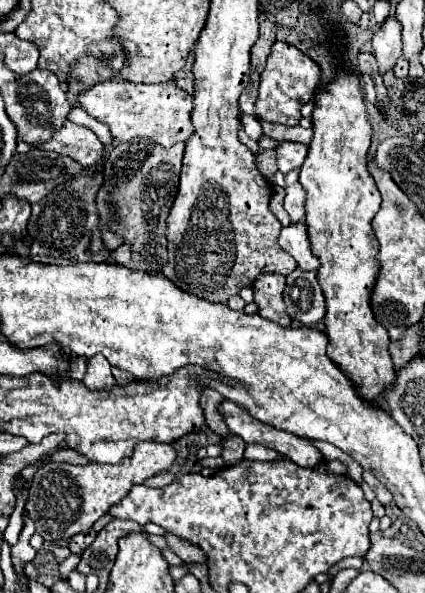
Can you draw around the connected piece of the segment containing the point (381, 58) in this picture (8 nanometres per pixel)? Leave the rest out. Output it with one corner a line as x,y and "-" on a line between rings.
390,17
372,37
372,49
380,67
380,75
394,69
398,57
402,55
402,39
400,39
400,23
396,17

